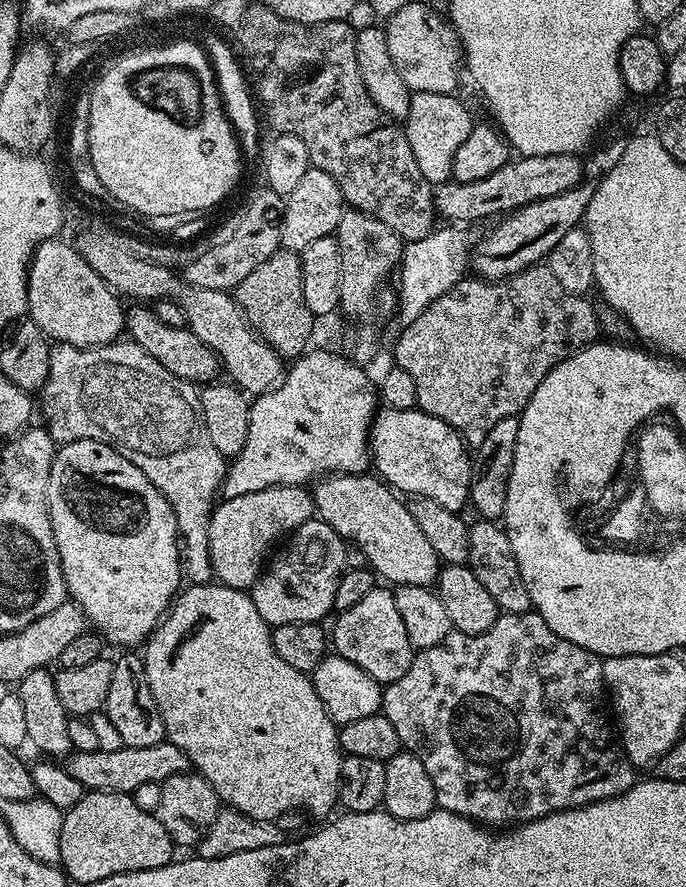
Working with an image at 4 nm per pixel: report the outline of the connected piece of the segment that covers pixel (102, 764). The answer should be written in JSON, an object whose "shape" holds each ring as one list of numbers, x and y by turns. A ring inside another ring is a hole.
{"shape":[[170,743,158,746,138,746,137,748,122,747,109,752,77,752,73,751,67,757,66,767,78,782,82,782,85,790,93,792,126,792,138,790,145,782,163,784,166,778,170,778,179,772,189,771,190,765,186,754,178,750,178,746]]}

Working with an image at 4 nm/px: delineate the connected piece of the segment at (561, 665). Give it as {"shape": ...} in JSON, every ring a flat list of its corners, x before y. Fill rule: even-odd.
{"shape":[[534,610,506,612,498,617,490,630,482,634,466,634,453,630,446,638,442,638,442,642,438,642,438,646,419,649,412,657,410,670,406,670,402,678,384,688,380,706,382,715,390,718,401,745,416,755,422,766,426,766,426,774,430,774,430,782,434,782,436,803,443,811,464,816,467,820,475,820,482,826,529,824,530,821,549,816,552,812,563,812,565,808,581,808,599,800,622,796,637,783,637,769,628,760,610,719,602,674,603,665,603,659,590,650,574,646,574,642,566,642,566,638,558,638,558,634,554,634,554,630,550,630,550,626,546,626,544,619]]}

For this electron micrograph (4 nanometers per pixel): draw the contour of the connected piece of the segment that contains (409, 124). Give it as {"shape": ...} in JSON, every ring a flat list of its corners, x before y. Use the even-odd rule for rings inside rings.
{"shape":[[413,92,410,98,408,117,402,122,406,138,410,142,410,151,414,153,414,162,418,162,418,170,422,170,422,178,433,186,447,184,452,180,454,154,458,154,458,146,466,142,474,123,474,117,468,108,459,100,459,95,426,94]]}

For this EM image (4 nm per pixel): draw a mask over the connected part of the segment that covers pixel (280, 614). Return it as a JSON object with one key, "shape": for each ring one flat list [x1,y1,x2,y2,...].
{"shape":[[313,518,298,526,267,561,264,571,250,589,258,614,262,614,269,626,323,621,323,616,333,611,334,594,346,571,345,549,346,541,322,519]]}

